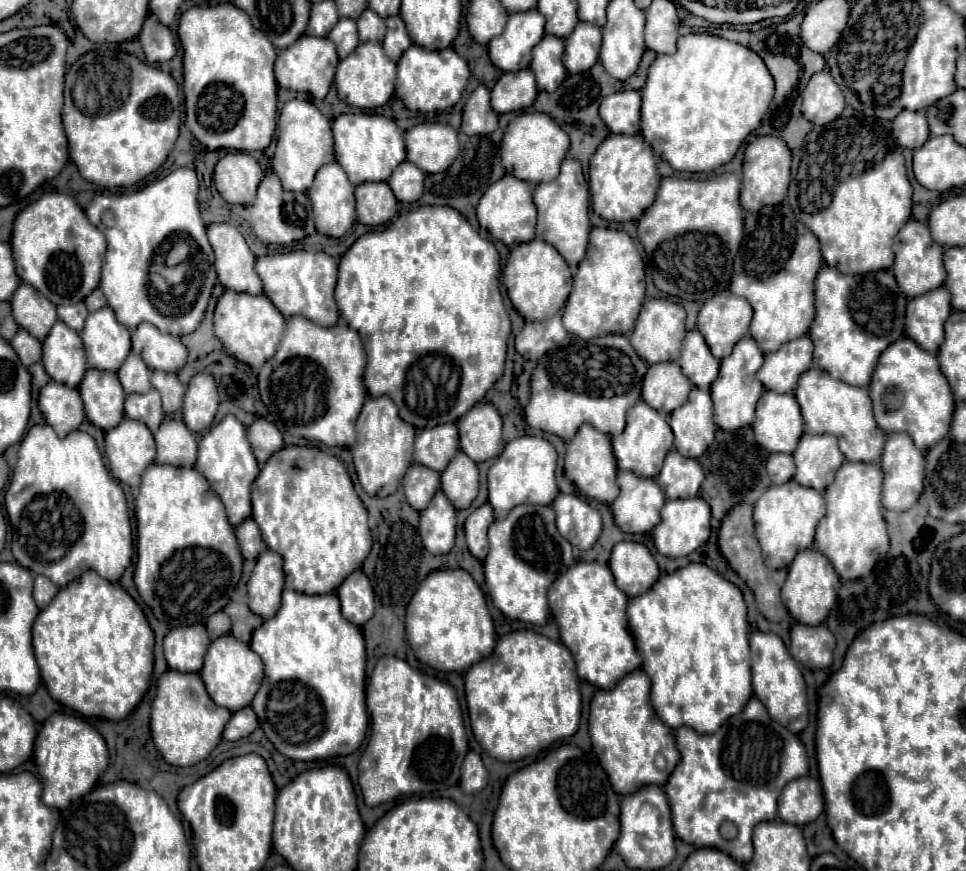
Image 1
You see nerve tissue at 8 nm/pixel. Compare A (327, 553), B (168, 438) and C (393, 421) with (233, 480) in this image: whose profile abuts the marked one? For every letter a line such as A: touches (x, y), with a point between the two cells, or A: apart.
A: touches (250, 493)
B: touches (197, 451)
C: apart

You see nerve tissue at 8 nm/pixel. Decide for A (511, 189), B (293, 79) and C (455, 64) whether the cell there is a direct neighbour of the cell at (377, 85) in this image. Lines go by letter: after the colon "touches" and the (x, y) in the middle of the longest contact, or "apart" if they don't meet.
A: apart
B: touches (335, 72)
C: touches (396, 78)

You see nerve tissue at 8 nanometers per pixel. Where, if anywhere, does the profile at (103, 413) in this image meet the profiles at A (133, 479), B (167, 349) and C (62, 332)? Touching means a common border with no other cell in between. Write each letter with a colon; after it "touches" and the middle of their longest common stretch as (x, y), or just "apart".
A: touches (115, 426)
B: apart
C: touches (83, 377)

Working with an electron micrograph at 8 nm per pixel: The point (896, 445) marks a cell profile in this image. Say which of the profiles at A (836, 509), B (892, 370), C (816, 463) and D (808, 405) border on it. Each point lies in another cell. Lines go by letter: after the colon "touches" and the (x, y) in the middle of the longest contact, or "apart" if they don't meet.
A: touches (882, 485)
B: touches (901, 431)
C: apart
D: touches (883, 448)

